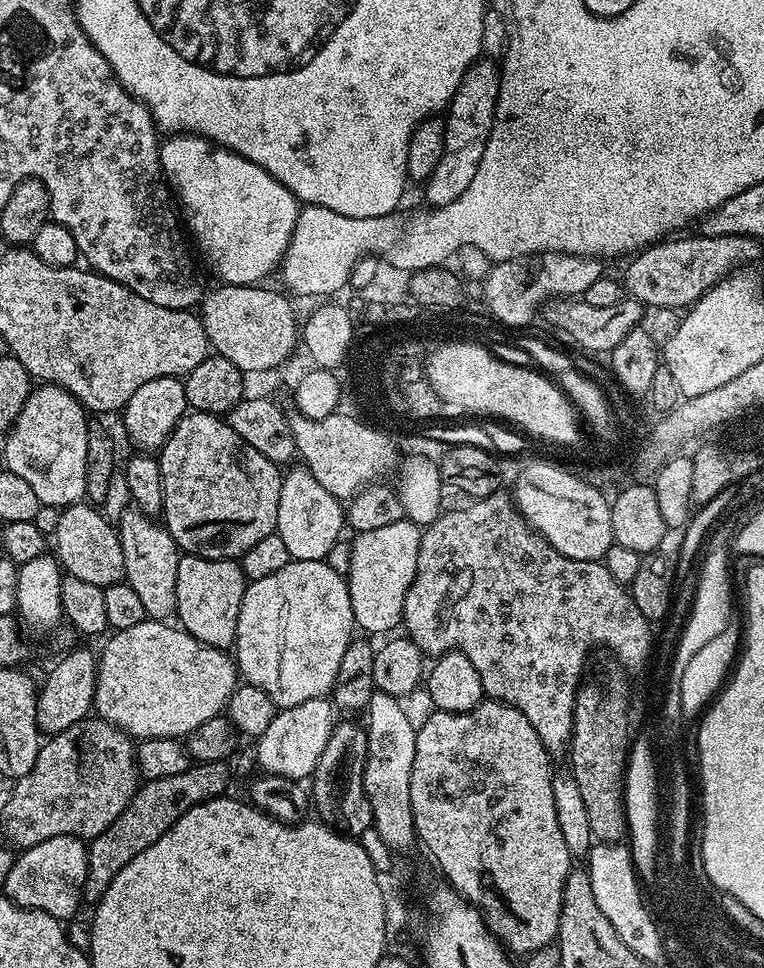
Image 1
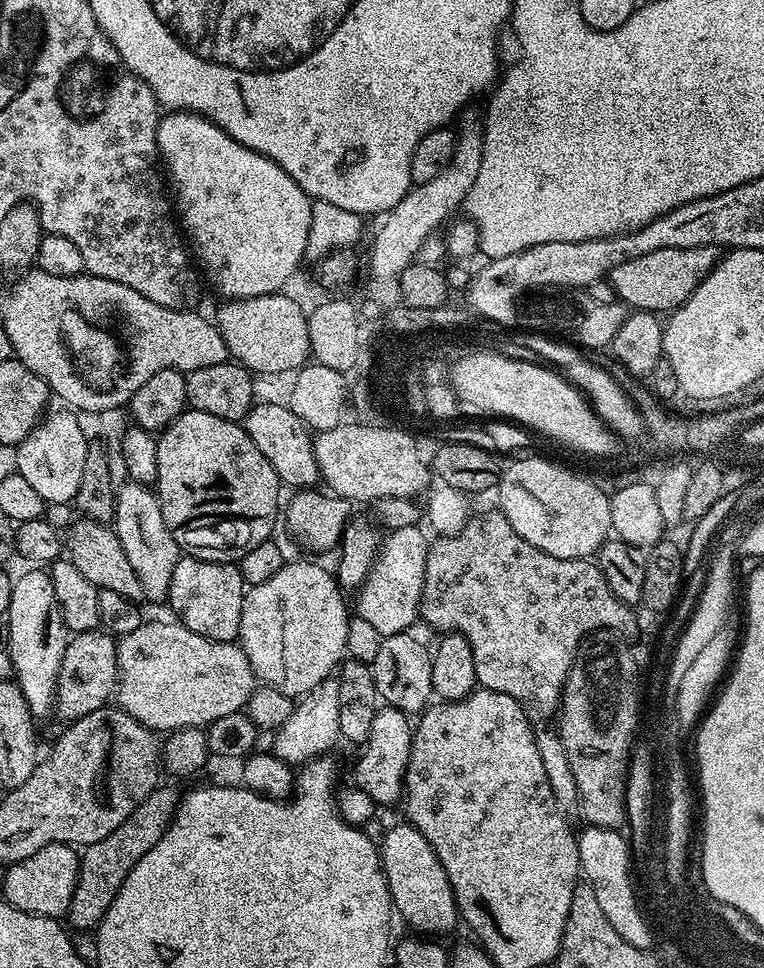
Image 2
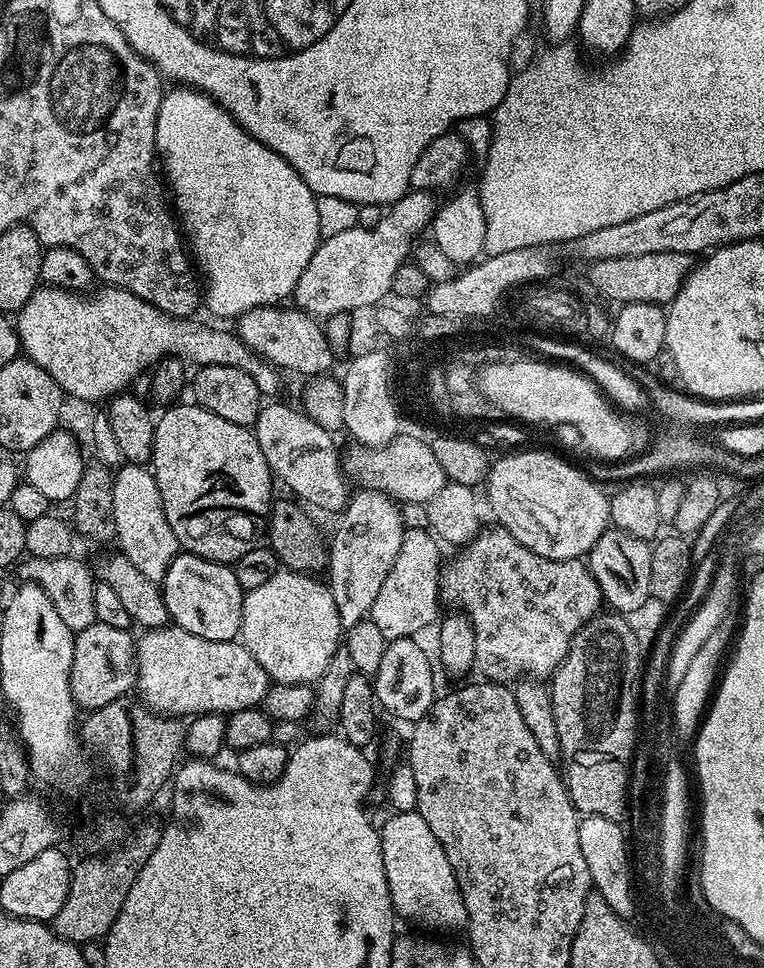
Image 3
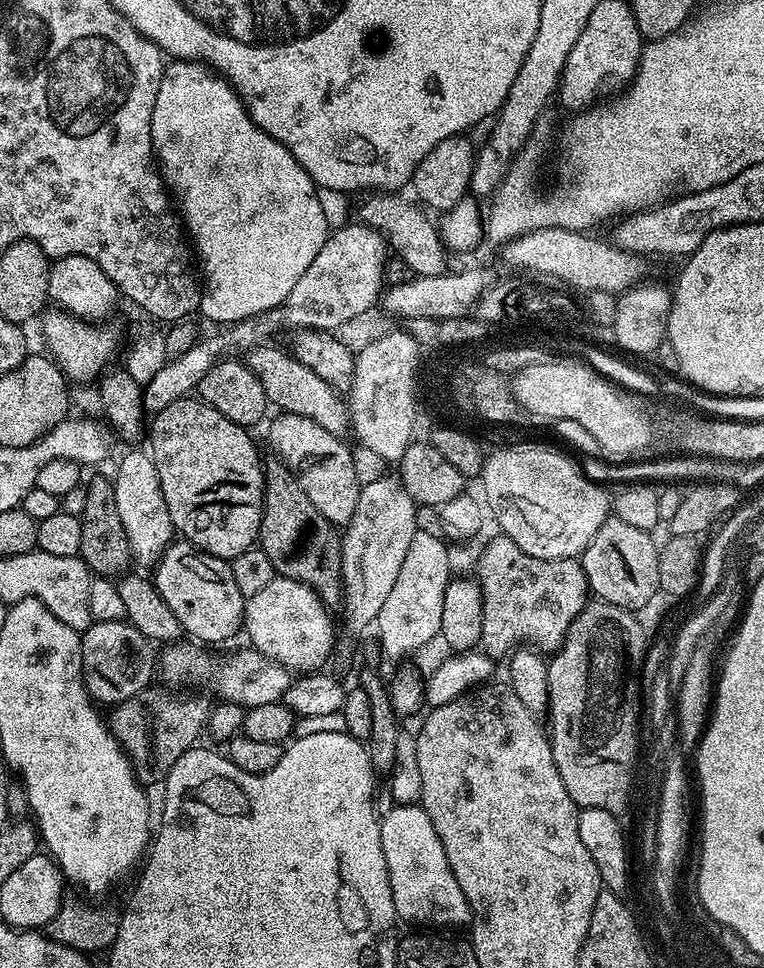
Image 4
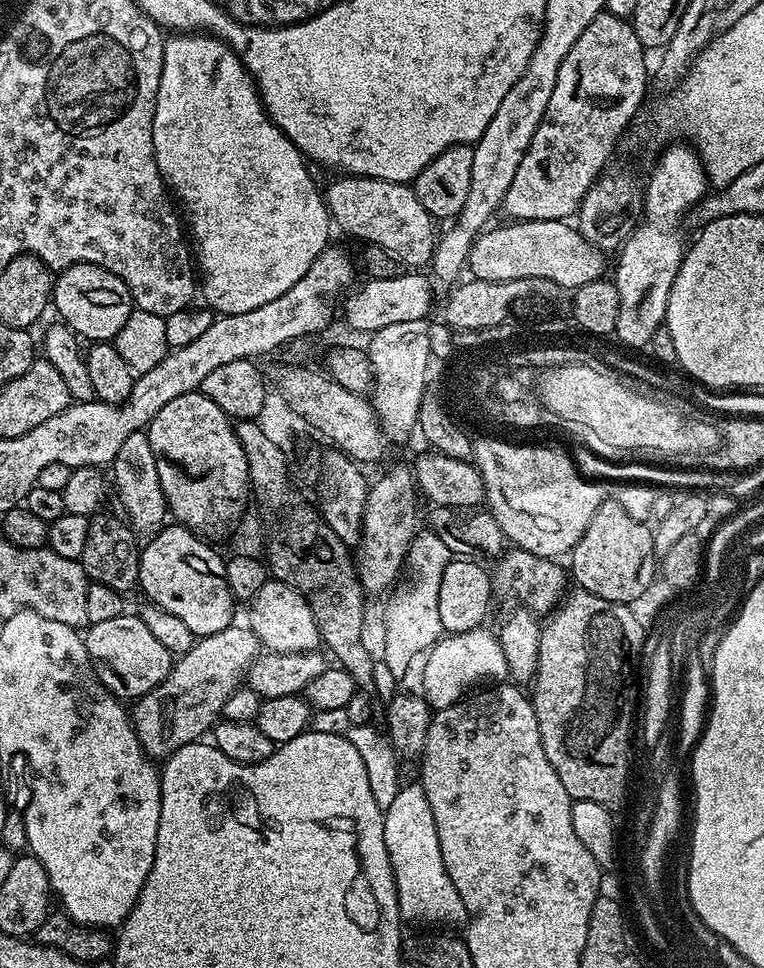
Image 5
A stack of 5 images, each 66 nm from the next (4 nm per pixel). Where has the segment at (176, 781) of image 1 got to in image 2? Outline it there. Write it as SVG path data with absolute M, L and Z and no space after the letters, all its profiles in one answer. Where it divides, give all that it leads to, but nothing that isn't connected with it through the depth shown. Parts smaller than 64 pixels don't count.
M158 786L146 797L144 801L114 830L114 834L106 834L102 842L94 842L87 845L79 853L80 869L78 870L78 882L74 886L74 898L68 907L66 917L67 923L73 924L76 928L95 929L96 925L106 914L110 902L122 890L122 882L130 870L143 856L154 847L162 838L162 834L167 830L168 824L176 815L176 806L180 803L182 796L172 788Z

